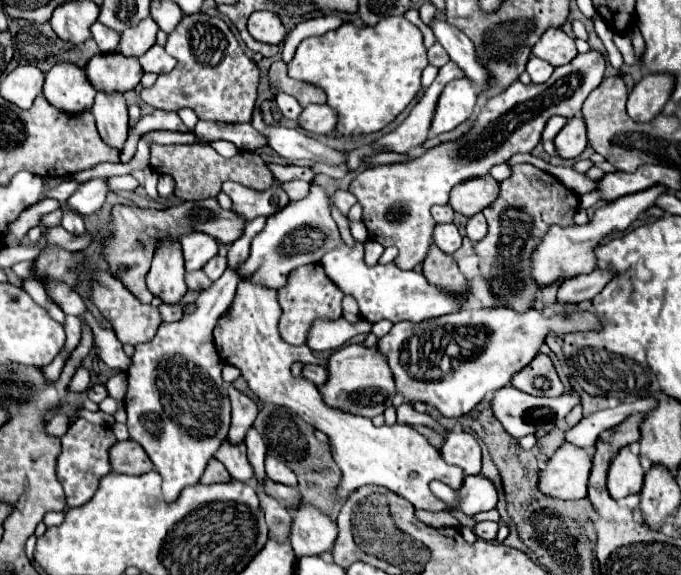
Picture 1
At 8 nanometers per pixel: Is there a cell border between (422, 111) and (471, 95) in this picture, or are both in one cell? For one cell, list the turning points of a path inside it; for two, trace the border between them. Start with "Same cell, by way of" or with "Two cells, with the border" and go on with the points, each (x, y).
Two cells, with the border (429, 136), (431, 120), (441, 92), (448, 83), (466, 77)

